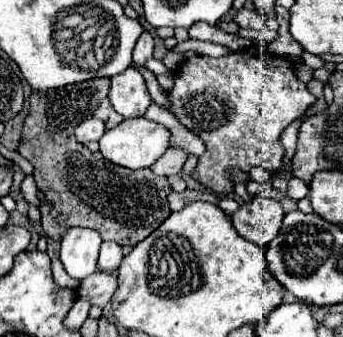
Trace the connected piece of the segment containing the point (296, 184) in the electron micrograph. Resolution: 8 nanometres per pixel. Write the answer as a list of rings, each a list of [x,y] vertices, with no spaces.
[[[291,178],[289,180],[289,198],[293,198],[293,200],[299,200],[299,198],[305,198],[307,196],[307,184],[303,182],[303,180],[299,180],[299,178]]]

